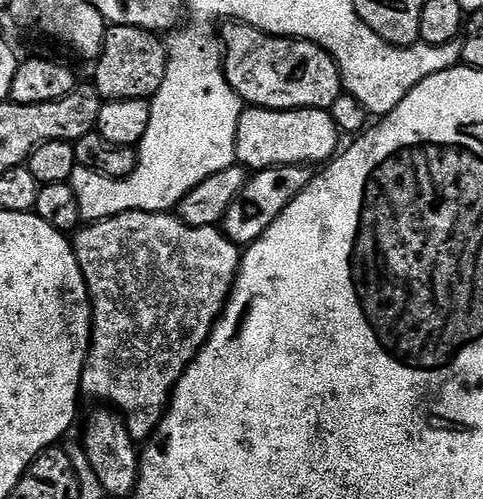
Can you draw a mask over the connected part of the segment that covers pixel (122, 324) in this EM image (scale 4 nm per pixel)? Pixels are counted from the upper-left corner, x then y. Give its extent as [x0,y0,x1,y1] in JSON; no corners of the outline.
[71,212,242,442]

